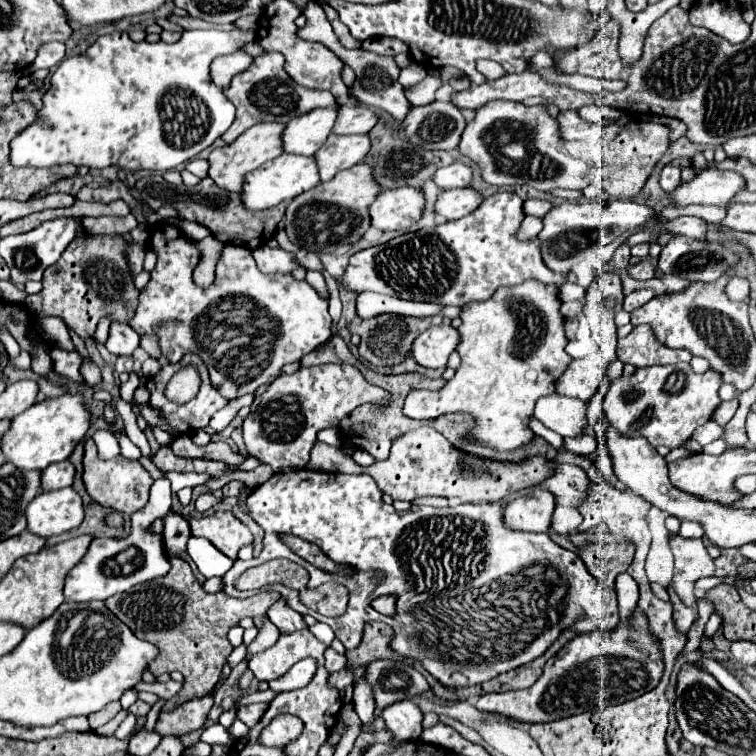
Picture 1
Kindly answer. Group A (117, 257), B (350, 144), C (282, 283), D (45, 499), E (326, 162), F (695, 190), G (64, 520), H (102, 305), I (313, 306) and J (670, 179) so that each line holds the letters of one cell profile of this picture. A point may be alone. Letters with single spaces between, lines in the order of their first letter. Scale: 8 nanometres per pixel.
A H
B E
C I
D G
F
J

